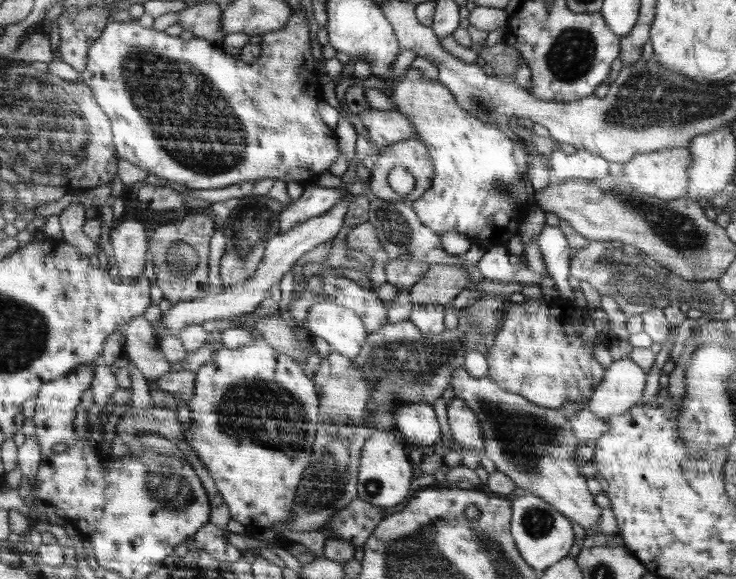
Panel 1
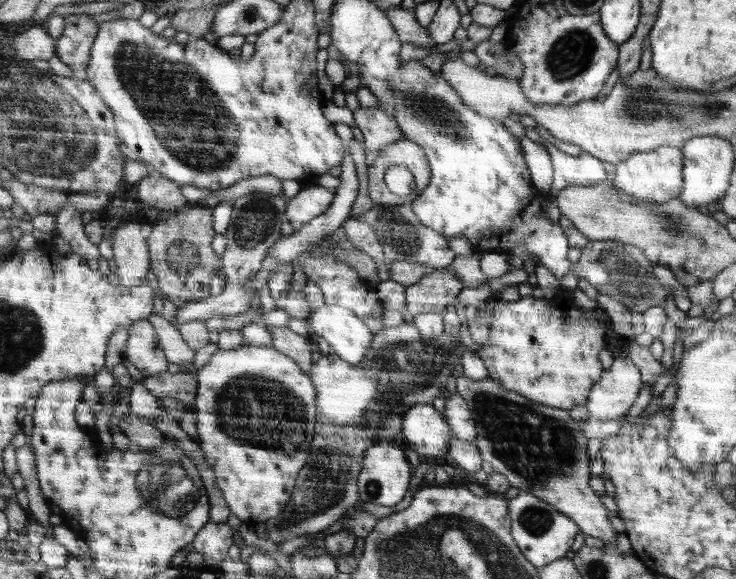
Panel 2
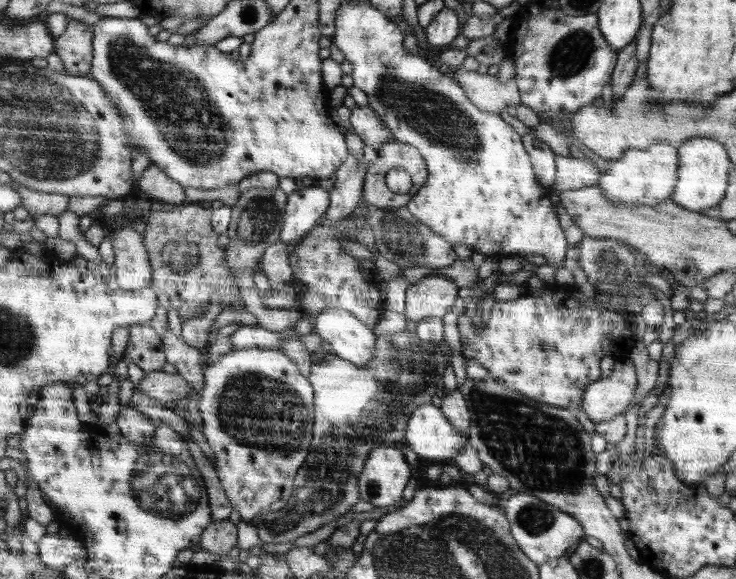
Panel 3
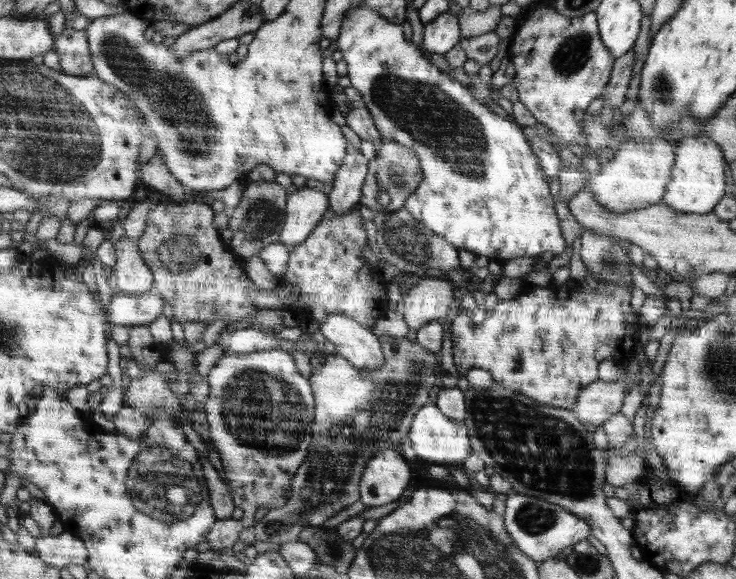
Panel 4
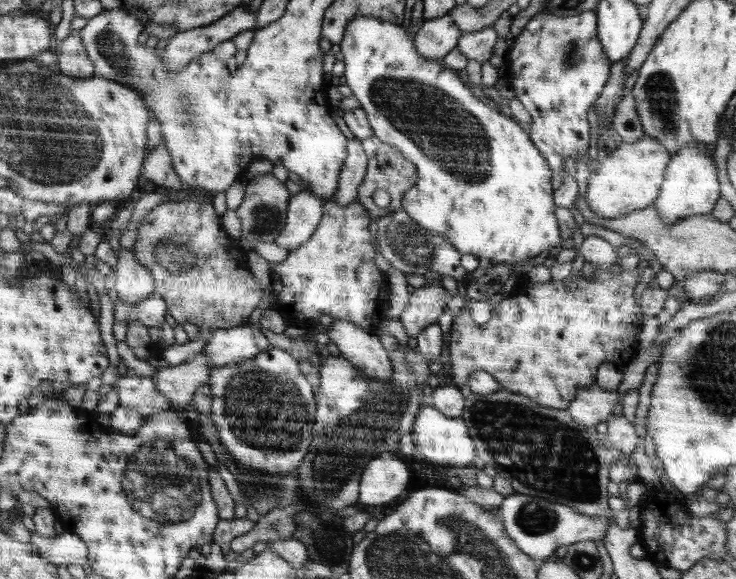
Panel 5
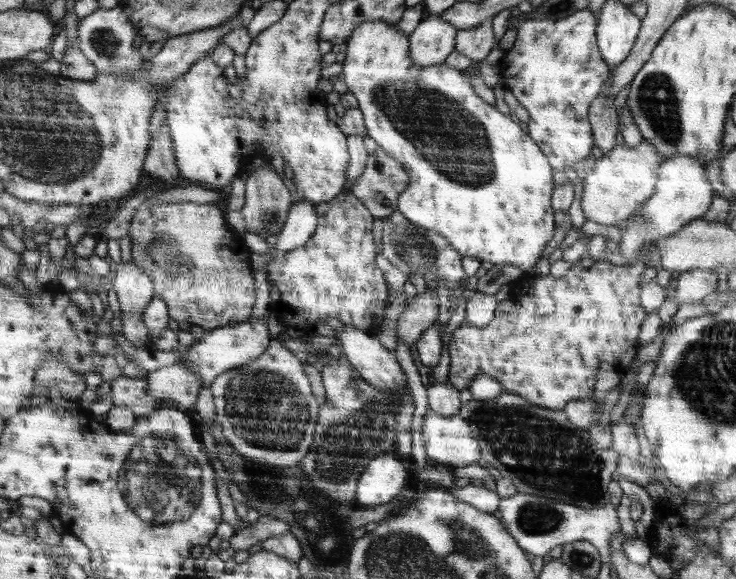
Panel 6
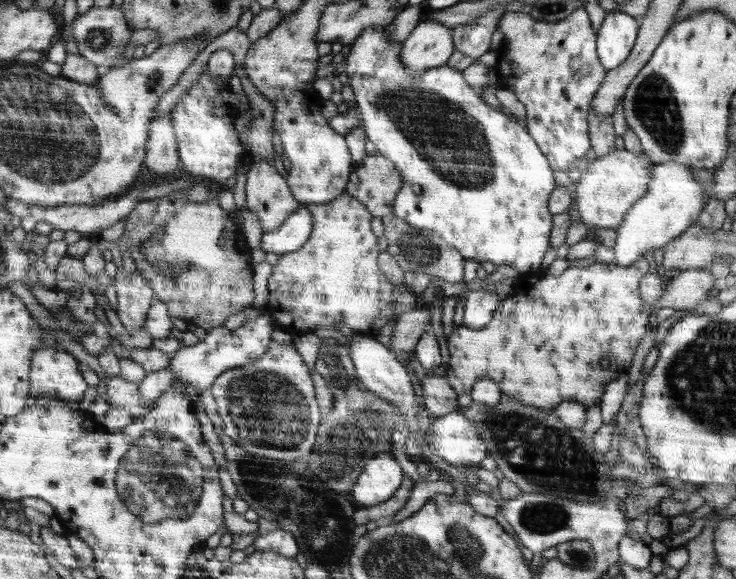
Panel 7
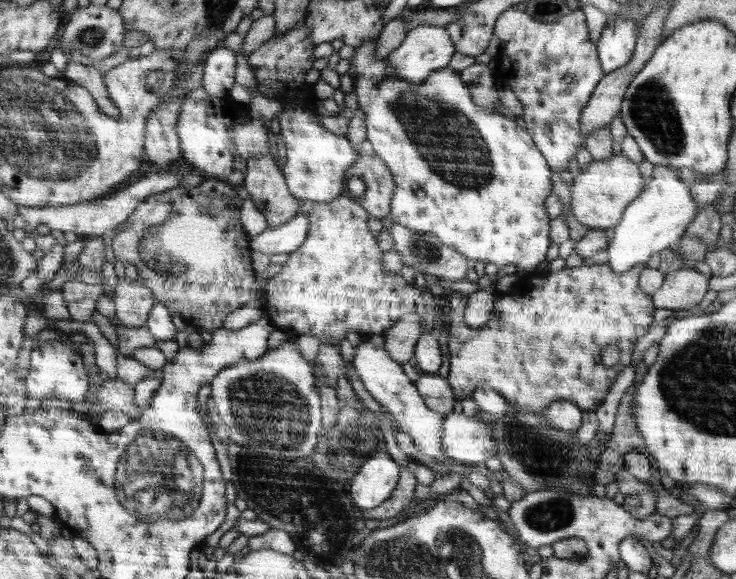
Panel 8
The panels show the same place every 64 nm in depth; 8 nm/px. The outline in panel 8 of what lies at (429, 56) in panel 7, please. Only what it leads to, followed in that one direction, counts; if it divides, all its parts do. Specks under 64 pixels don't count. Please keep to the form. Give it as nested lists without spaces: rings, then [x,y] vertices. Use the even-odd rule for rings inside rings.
[[[418,26],[408,31],[398,48],[386,57],[388,74],[396,74],[400,78],[406,78],[406,82],[413,86],[420,86],[435,70],[446,69],[454,53],[455,43],[446,27]]]

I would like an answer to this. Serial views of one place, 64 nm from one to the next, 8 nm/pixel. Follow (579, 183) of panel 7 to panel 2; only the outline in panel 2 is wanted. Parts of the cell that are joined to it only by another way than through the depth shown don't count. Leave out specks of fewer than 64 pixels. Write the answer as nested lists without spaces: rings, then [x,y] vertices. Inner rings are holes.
[[[666,145],[646,152],[636,151],[626,161],[616,165],[616,173],[610,177],[611,184],[616,187],[616,191],[632,199],[652,204],[668,202],[682,193],[684,160],[685,155],[681,149]]]

